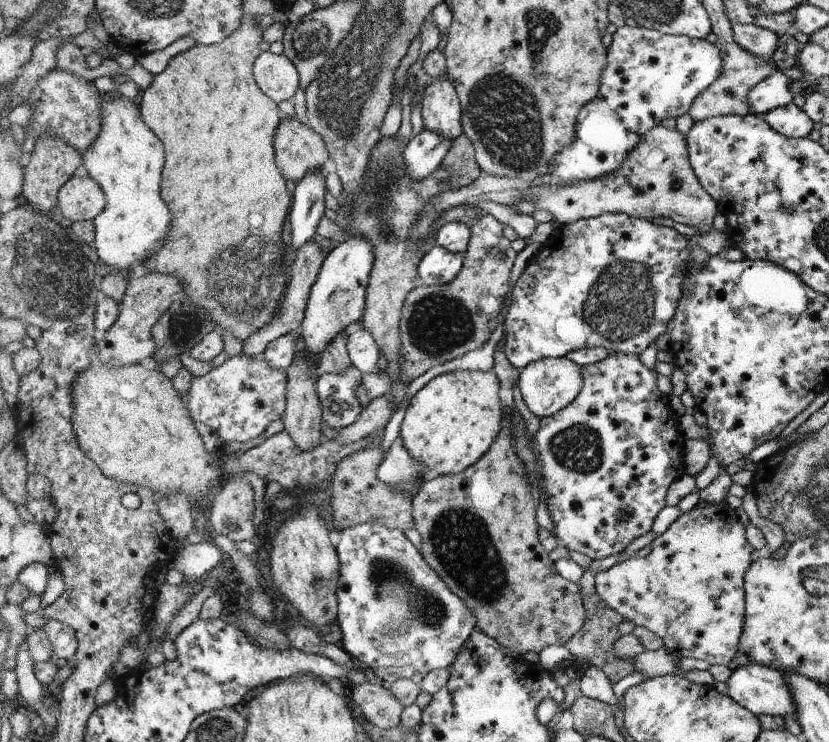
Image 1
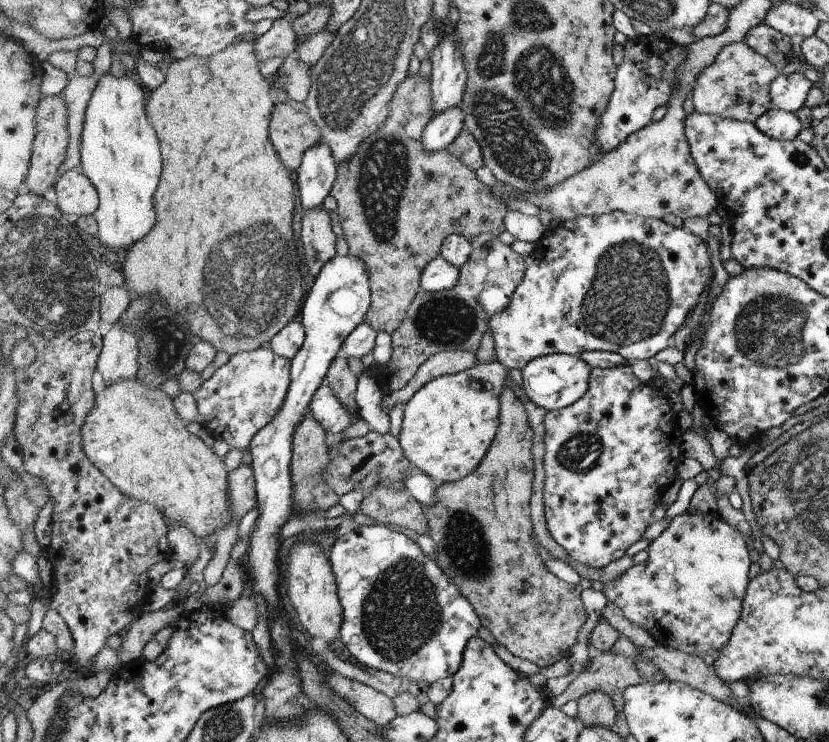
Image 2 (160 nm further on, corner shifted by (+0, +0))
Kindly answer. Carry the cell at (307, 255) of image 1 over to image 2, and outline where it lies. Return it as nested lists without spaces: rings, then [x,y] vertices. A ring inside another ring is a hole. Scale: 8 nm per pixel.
[[[323,204],[303,211],[301,223],[300,245],[305,254],[304,262],[309,268],[310,278],[316,278],[321,266],[336,255],[336,235],[332,231],[330,216]]]

